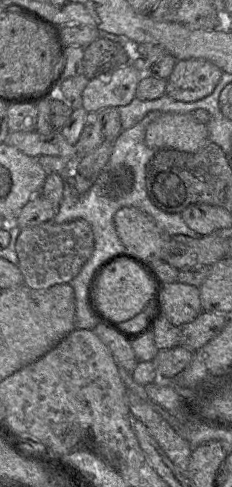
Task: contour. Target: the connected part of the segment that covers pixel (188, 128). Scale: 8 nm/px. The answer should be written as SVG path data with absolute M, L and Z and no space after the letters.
M163 112L146 128L144 142L147 147L157 151L160 149L176 149L184 152L196 152L209 141L207 126L194 118L192 113Z

